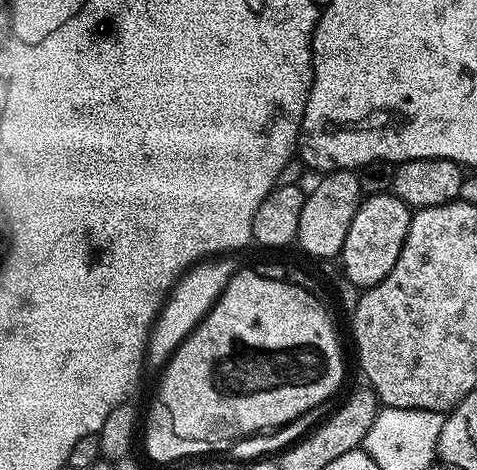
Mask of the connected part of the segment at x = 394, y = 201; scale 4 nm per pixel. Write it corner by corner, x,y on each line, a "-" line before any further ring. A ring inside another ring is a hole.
381,192
378,196
366,195
361,201
355,218
351,218
351,230
347,230
347,242
343,242
339,263
345,273
344,279
364,290
383,282
387,274
391,274
391,266
399,258
399,250
403,250
403,242
407,238
411,210
395,195

